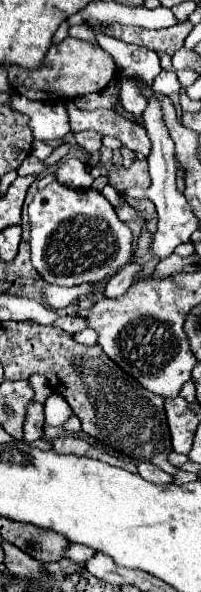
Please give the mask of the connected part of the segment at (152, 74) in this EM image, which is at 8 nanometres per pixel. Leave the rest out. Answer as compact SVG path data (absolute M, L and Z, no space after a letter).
M93 29L93 33L95 33L95 39L97 39L99 47L113 55L121 77L141 79L145 83L143 97L151 99L151 95L153 95L151 83L161 73L157 53L149 51L149 49L143 49L139 45L129 45L129 43L123 43L123 41L115 39L115 37L103 35L103 31L99 31L99 29Z

